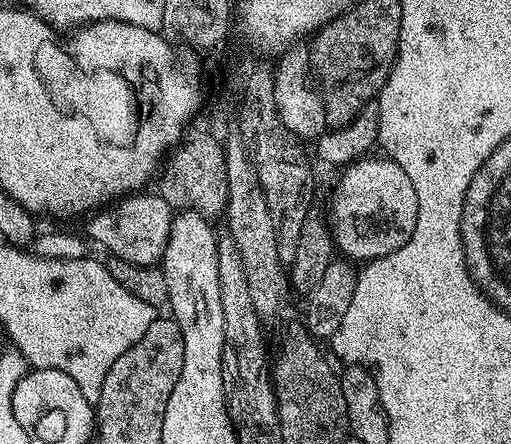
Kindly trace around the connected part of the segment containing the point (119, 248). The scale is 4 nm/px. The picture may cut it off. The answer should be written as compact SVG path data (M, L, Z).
M127 193L114 205L96 210L86 220L88 221L86 238L92 244L100 243L108 251L106 253L108 256L129 261L133 265L156 266L163 258L163 250L171 232L173 208L158 193L147 194Z

